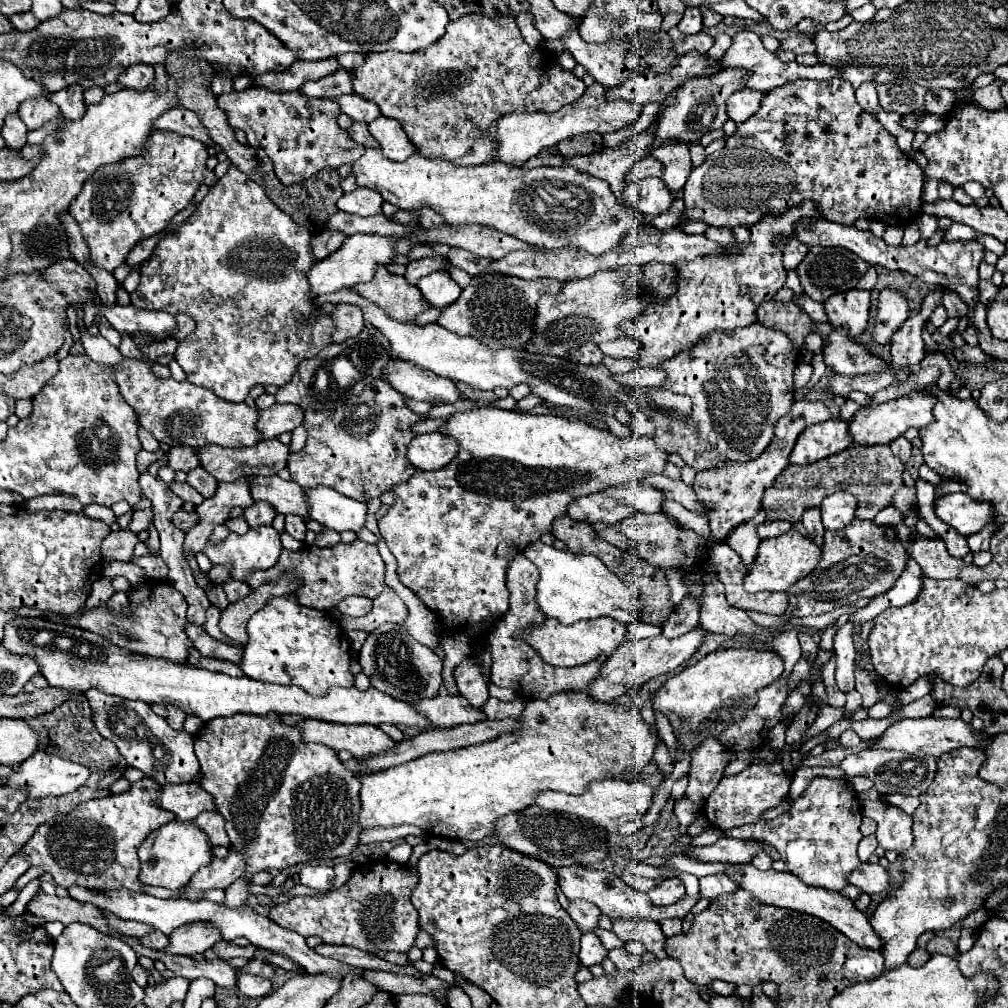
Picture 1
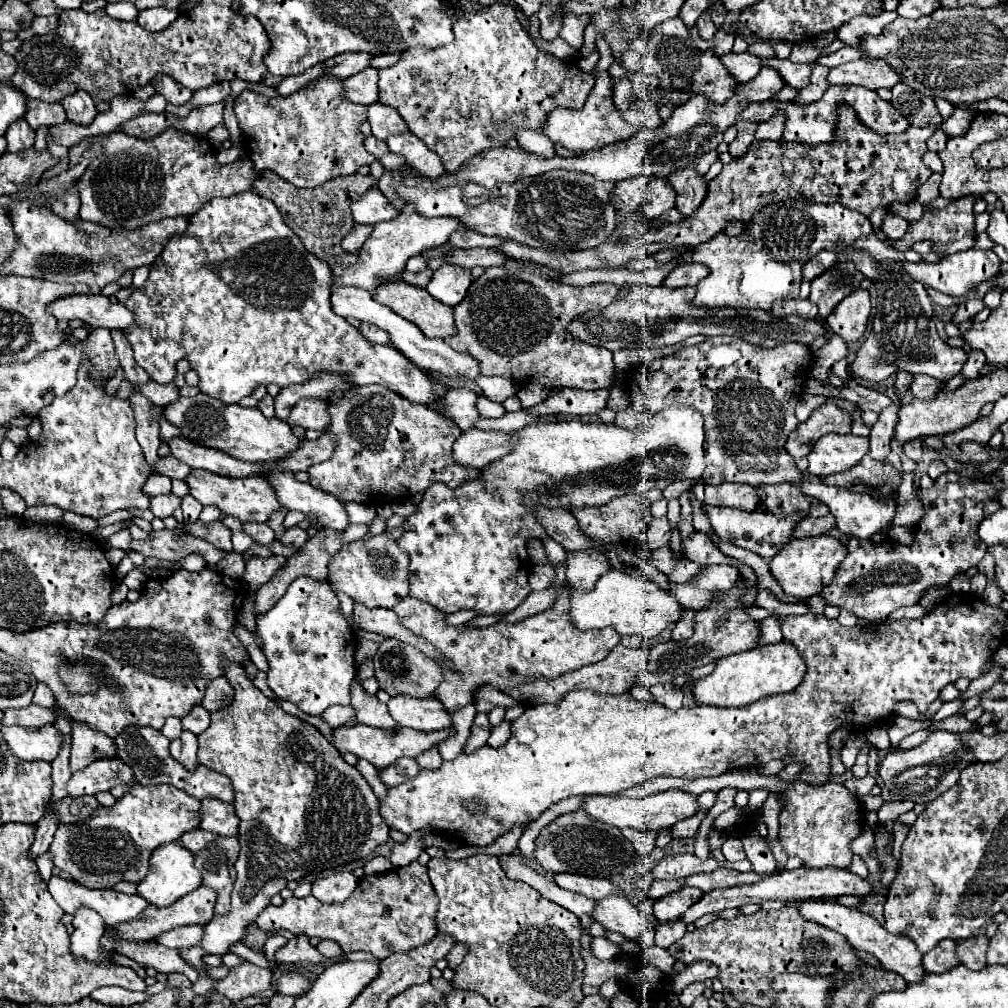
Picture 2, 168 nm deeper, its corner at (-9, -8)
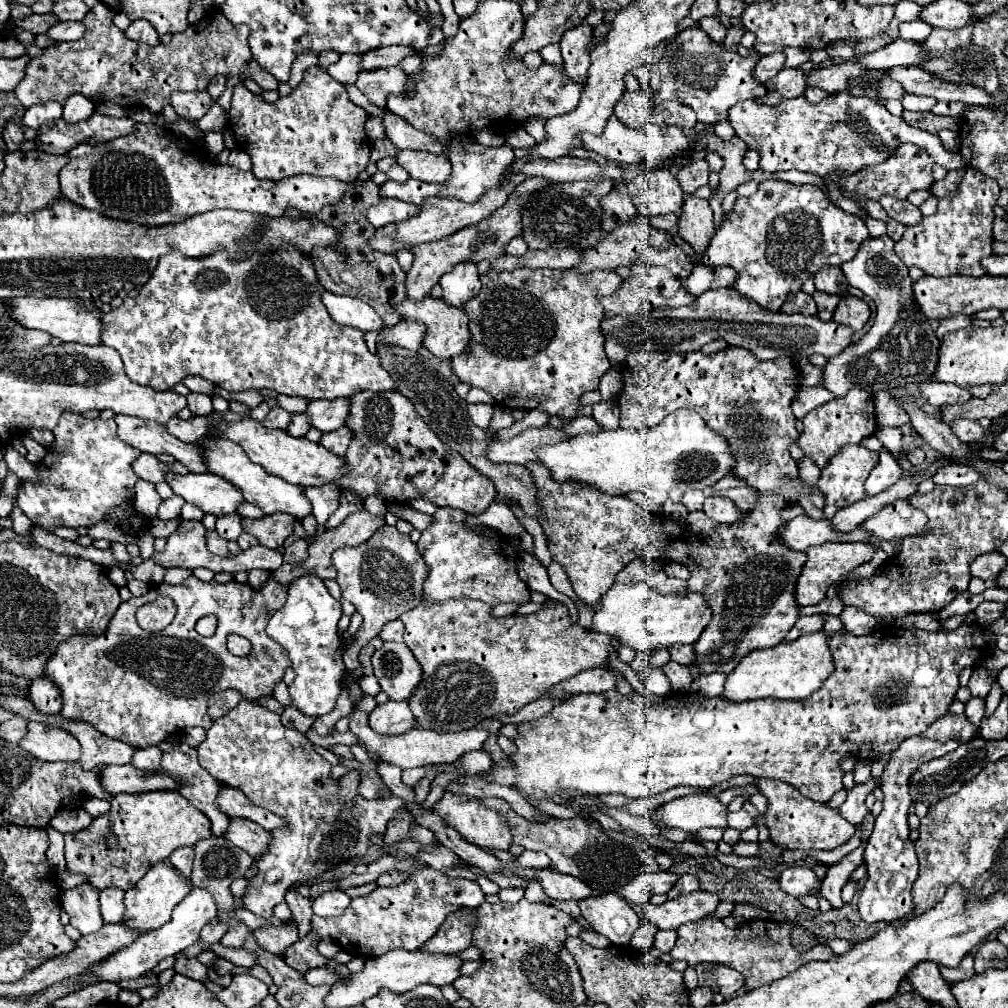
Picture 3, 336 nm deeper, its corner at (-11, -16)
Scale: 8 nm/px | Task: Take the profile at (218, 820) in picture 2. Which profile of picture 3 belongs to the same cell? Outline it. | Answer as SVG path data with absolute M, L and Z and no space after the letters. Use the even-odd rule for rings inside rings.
M234 820L228 826L228 832L224 834L226 840L230 840L234 846L246 850L252 858L260 858L266 850L268 844L272 840L272 834L256 824L252 824L250 820Z

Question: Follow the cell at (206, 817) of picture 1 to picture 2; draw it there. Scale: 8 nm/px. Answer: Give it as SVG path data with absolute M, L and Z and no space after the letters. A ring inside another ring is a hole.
M196 828L196 830L190 830L190 832L186 832L182 838L180 838L180 842L186 846L186 848L190 848L192 852L200 852L202 848L206 848L210 842L214 842L218 838L218 834L214 834L214 832L210 832L210 830L202 830L202 828Z

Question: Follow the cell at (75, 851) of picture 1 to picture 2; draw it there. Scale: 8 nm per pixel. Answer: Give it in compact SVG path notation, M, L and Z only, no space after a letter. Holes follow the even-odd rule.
M135 783L114 806L98 808L86 822L60 824L48 852L54 866L68 872L74 882L86 888L114 888L118 882L138 884L146 876L150 854L158 846L198 826L198 810L200 802L178 788Z

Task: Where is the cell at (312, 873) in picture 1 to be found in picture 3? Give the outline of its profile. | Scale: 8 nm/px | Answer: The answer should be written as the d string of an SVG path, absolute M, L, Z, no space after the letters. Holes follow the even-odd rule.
M332 890L332 892L324 892L322 896L318 896L312 902L312 910L316 916L328 918L328 916L340 916L348 904L350 904L350 898L344 892Z

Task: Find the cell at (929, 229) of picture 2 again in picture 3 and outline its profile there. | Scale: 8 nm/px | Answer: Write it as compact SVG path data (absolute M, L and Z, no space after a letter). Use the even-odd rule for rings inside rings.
M966 168L958 192L938 200L938 212L924 216L916 226L908 226L904 236L896 242L894 252L906 266L916 266L928 276L984 276L982 258L994 254L992 222L996 218L994 206L1000 196L1000 186L994 178L984 176L976 168Z

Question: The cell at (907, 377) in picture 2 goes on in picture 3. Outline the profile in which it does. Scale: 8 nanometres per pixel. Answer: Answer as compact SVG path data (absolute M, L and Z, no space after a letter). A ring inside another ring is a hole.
M884 448L880 452L880 462L878 466L870 472L864 488L866 488L866 494L868 496L876 496L878 492L890 488L892 484L896 484L902 476L902 468L898 466L898 462L892 458L892 454Z

